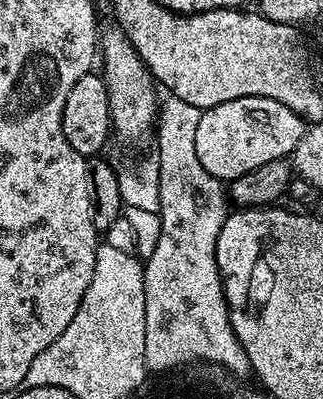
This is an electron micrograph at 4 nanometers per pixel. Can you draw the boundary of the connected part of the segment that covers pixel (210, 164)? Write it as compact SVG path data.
M237 97L237 101L225 101L202 112L196 137L198 160L213 177L230 181L253 169L261 169L261 165L269 165L269 161L287 159L307 129L304 119L293 113L289 105L281 105L281 101L273 101L269 97Z

